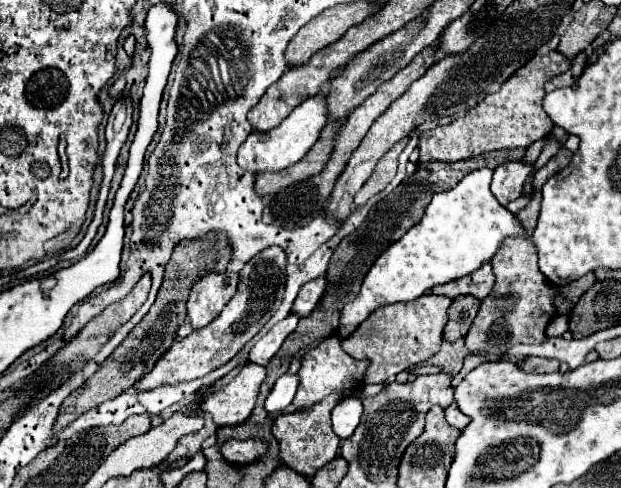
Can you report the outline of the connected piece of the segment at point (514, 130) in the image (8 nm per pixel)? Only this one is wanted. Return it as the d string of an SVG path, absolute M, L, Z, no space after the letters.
M559 51L535 55L515 73L515 77L507 79L497 93L487 95L481 103L477 103L477 107L469 109L465 117L459 117L449 125L425 131L419 139L419 163L423 165L429 161L461 161L495 149L527 149L531 143L547 137L553 129L553 121L547 113L543 113L541 107L545 95L543 85L551 77L565 73L569 65L569 59Z

